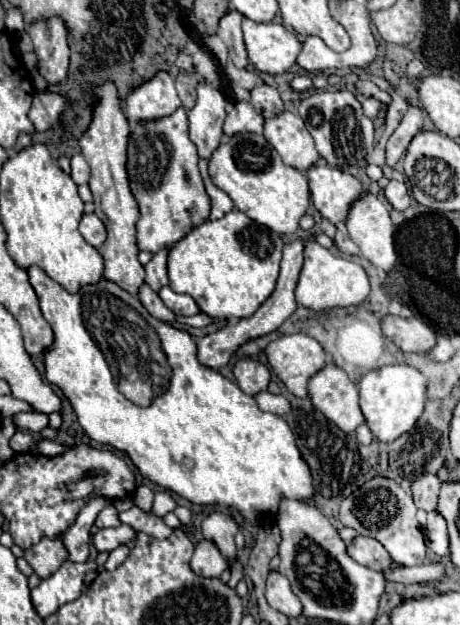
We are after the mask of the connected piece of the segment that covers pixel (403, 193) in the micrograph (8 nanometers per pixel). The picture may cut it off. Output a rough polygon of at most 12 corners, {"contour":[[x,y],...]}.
{"contour":[[389,181],[385,197],[393,209],[409,207],[409,191],[403,181]]}

